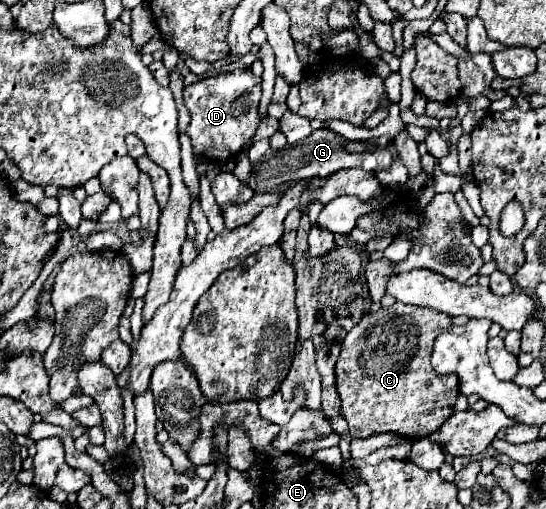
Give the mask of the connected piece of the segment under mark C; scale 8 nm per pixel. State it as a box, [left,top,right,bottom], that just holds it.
[335,302,459,440]

